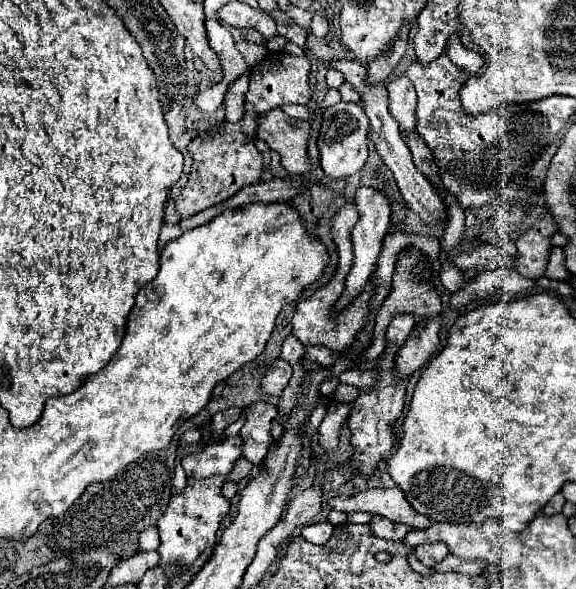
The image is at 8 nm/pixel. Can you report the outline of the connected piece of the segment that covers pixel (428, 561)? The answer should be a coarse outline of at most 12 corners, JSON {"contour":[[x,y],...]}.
{"contour":[[443,542],[417,546],[417,558],[425,566],[441,562],[449,548]]}

